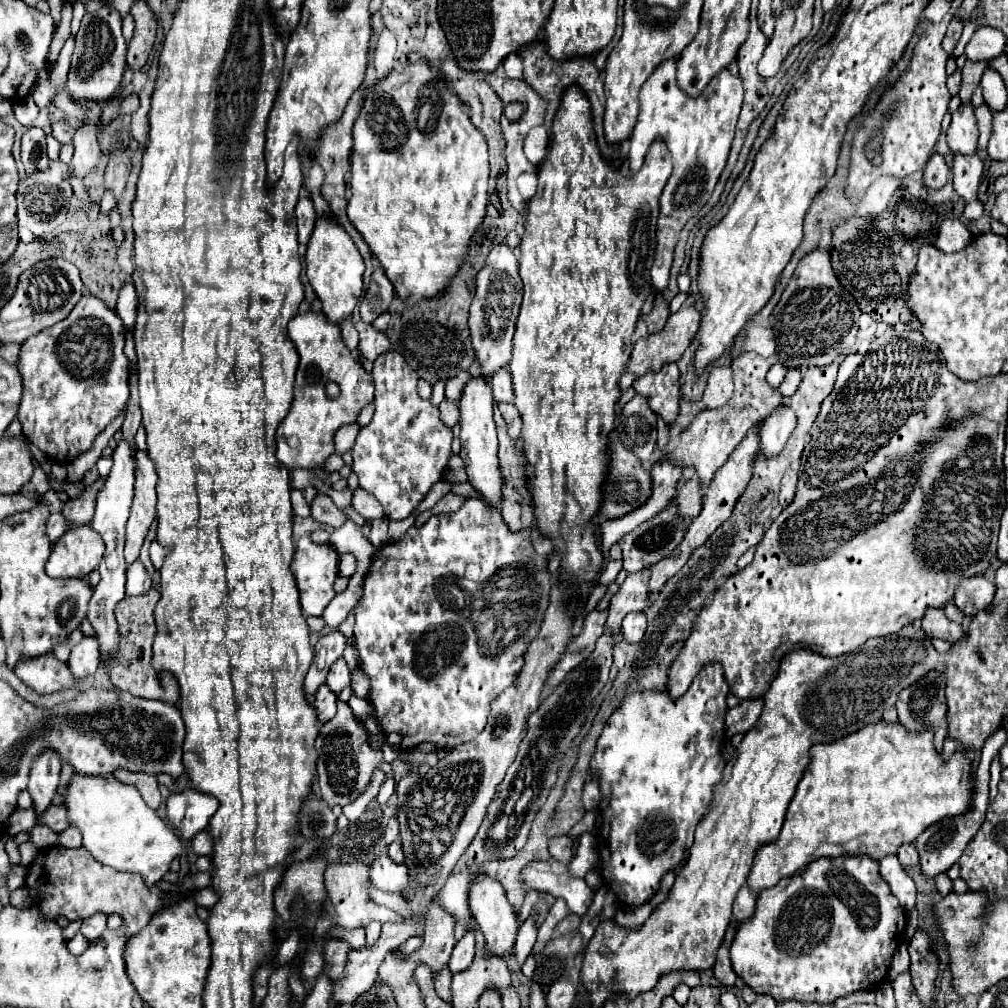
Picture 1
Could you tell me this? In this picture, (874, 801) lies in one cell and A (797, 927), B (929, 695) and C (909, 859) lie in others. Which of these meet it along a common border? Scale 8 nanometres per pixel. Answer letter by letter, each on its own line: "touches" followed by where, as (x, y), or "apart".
A: touches (817, 859)
B: touches (920, 732)
C: touches (904, 844)

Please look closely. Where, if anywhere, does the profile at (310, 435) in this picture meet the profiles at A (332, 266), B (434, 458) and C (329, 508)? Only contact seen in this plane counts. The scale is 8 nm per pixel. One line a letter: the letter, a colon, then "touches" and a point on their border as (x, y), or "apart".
A: touches (327, 319)
B: touches (373, 387)
C: apart

